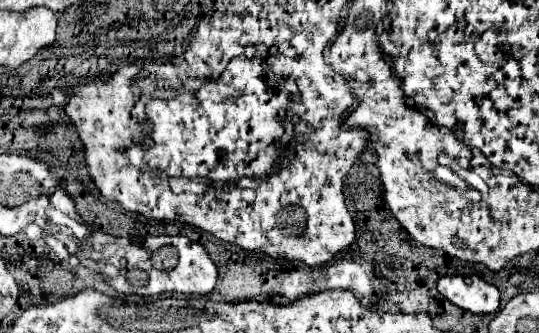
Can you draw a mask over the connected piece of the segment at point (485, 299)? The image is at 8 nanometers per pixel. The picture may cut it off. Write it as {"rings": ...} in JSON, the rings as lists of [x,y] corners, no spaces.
{"rings":[[[444,276],[438,280],[438,292],[472,314],[494,314],[500,306],[500,292],[478,276]]]}

